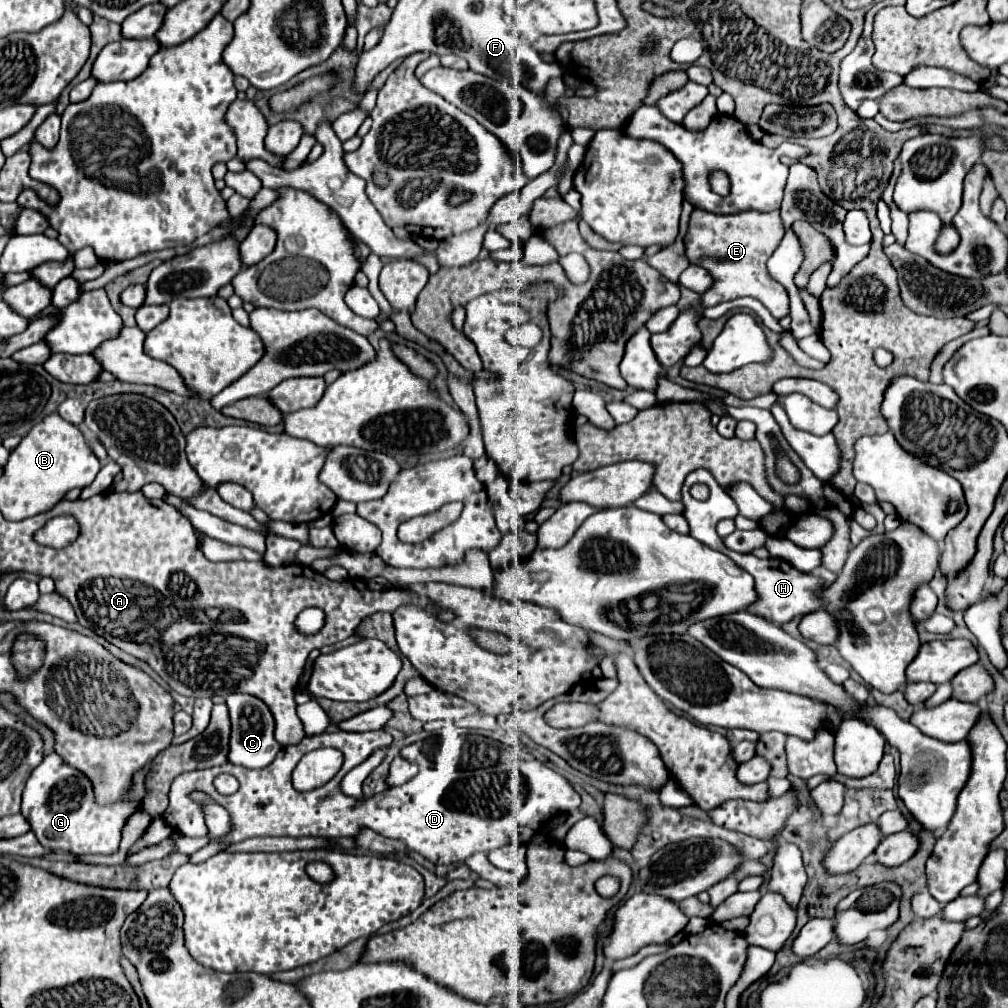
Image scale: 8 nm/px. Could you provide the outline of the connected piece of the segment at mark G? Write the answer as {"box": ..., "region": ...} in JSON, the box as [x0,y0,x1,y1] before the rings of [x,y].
{"box":[21,753,149,855],"region":[[[51,753],[43,757],[41,765],[35,767],[31,777],[27,779],[21,813],[31,823],[31,829],[37,835],[39,843],[43,847],[49,847],[51,851],[67,851],[73,855],[87,853],[111,855],[119,847],[123,825],[135,811],[141,811],[143,799],[147,795],[145,789],[147,773],[149,765],[139,769],[131,779],[129,791],[119,801],[109,805],[97,805],[93,785],[87,779],[87,775],[67,765],[57,753]]]}

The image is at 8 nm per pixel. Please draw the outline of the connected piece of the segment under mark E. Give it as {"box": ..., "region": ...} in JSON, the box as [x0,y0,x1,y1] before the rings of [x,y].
{"box":[685,209,789,321],"region":[[[693,209],[689,229],[685,235],[685,255],[691,263],[705,267],[713,275],[713,287],[701,295],[703,307],[737,297],[753,297],[761,301],[769,313],[779,321],[789,315],[789,297],[781,283],[777,283],[765,263],[779,247],[785,235],[779,211],[743,211],[741,215],[713,215],[703,209]]]}

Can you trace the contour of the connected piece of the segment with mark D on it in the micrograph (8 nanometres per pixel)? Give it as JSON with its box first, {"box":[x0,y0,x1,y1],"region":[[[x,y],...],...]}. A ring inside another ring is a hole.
{"box":[163,731,581,865],"region":[[[325,731],[321,735],[305,737],[299,745],[283,747],[275,761],[265,769],[245,769],[241,765],[221,765],[201,771],[181,773],[169,791],[169,807],[163,819],[187,837],[205,837],[205,813],[203,805],[195,803],[189,795],[193,791],[207,793],[215,803],[223,805],[233,821],[233,831],[221,839],[239,843],[247,837],[357,837],[361,829],[373,829],[375,833],[391,839],[401,839],[409,849],[425,855],[435,865],[449,865],[465,861],[477,851],[493,851],[507,843],[529,843],[533,835],[555,815],[567,813],[581,805],[579,793],[569,785],[565,777],[545,767],[541,761],[511,761],[473,771],[441,771],[423,769],[415,781],[403,783],[399,789],[385,789],[371,799],[353,799],[339,791],[339,783],[353,767],[361,765],[373,751],[387,747],[393,737],[387,731]],[[319,747],[333,747],[345,755],[341,771],[315,791],[299,793],[291,783],[291,773],[299,759]],[[219,773],[233,773],[239,781],[239,791],[233,795],[221,795],[213,787],[213,779]]]}

